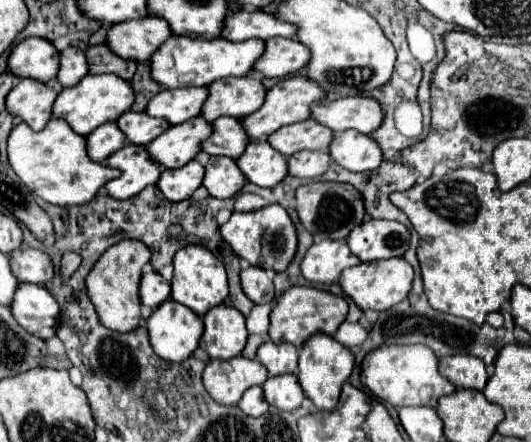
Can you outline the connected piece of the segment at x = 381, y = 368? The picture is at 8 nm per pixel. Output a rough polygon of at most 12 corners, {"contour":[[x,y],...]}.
{"contour":[[424,346],[366,354],[362,384],[392,406],[436,406],[456,388]]}

